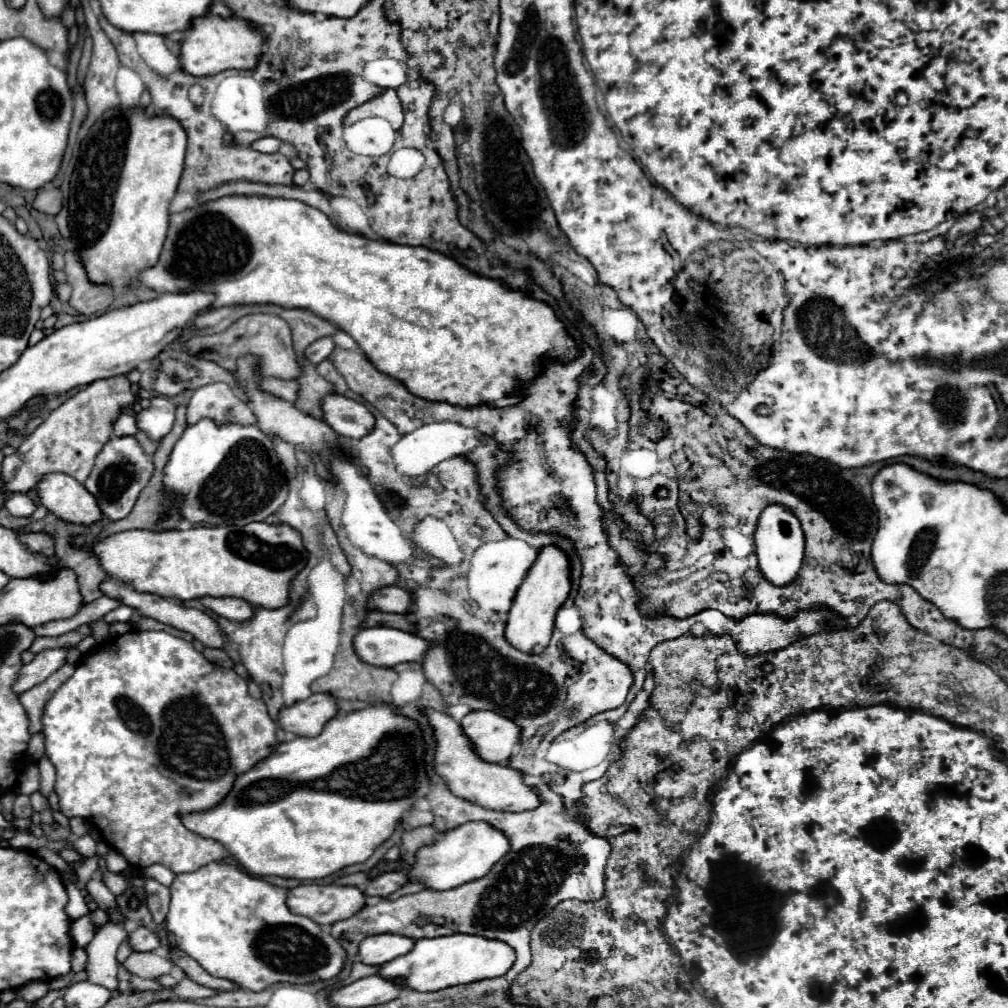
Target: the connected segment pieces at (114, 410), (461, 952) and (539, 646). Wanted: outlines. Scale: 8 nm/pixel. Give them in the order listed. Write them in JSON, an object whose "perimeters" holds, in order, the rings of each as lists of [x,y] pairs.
{"perimeters":[[[[127,376],[95,380],[87,388],[79,390],[57,410],[53,410],[45,418],[45,422],[23,440],[23,444],[13,456],[5,456],[1,468],[5,488],[11,492],[27,492],[51,472],[69,474],[75,480],[85,482],[95,464],[95,456],[99,454],[103,444],[113,436],[115,420],[123,414],[125,408],[131,408],[135,402],[137,396]]],[[[451,934],[439,938],[421,938],[415,942],[413,950],[383,964],[379,974],[385,978],[403,976],[407,988],[421,992],[435,992],[455,984],[469,984],[483,978],[503,976],[515,962],[515,950],[501,940],[487,940],[483,936],[471,934]]],[[[547,544],[539,550],[539,556],[537,556],[535,564],[531,566],[531,572],[527,572],[523,584],[519,586],[519,592],[515,596],[515,602],[513,602],[509,618],[507,618],[505,638],[515,648],[519,648],[521,652],[539,654],[549,644],[551,632],[555,626],[555,614],[571,592],[571,584],[573,584],[571,572],[573,572],[573,566],[563,548],[559,548],[555,544]]]]}

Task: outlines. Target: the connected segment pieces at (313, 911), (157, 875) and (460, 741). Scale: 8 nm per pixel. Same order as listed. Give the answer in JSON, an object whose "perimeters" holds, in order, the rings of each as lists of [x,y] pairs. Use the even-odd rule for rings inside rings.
{"perimeters":[[[[301,884],[289,890],[287,906],[291,912],[307,916],[317,924],[335,924],[351,918],[365,908],[363,890],[357,886]]],[[[153,864],[153,866],[145,868],[145,870],[141,872],[141,876],[143,876],[143,878],[153,878],[153,880],[165,884],[165,886],[171,886],[171,882],[175,880],[175,874],[173,874],[169,868],[161,866],[161,864]]],[[[425,710],[425,714],[429,716],[429,722],[435,728],[435,736],[437,736],[437,752],[435,752],[435,762],[433,762],[435,772],[439,776],[443,776],[443,780],[447,782],[449,790],[455,796],[477,802],[485,808],[509,810],[509,812],[535,810],[541,806],[541,802],[543,802],[541,796],[535,792],[533,786],[525,784],[525,774],[521,770],[515,770],[515,768],[503,766],[503,764],[485,762],[475,752],[475,746],[461,730],[461,724],[455,722],[449,714],[435,712],[435,710]]]]}

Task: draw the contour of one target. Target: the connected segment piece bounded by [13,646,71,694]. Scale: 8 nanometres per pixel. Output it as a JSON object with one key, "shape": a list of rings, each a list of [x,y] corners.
{"shape":[[[61,646],[61,648],[49,648],[49,650],[39,652],[33,662],[29,662],[29,664],[23,666],[21,676],[15,682],[13,690],[17,694],[21,694],[21,692],[33,688],[35,684],[43,682],[45,678],[49,678],[55,670],[59,670],[65,664],[69,650],[71,650],[69,646]]]}

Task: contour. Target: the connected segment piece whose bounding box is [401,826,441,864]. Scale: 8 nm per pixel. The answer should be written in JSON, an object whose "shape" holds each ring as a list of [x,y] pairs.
{"shape":[[[421,826],[415,828],[411,832],[403,834],[403,844],[401,844],[401,856],[405,862],[415,864],[415,854],[419,848],[423,846],[431,846],[437,838],[439,838],[439,830],[435,830],[433,826]]]}

